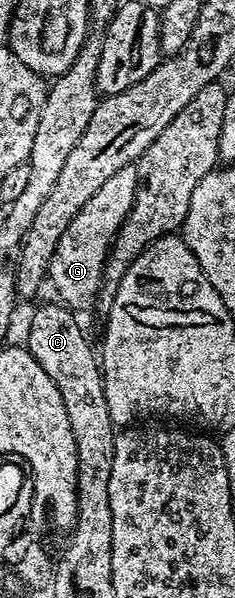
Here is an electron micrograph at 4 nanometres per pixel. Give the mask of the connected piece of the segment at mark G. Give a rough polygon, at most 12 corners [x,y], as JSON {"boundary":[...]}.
{"boundary":[[123,167],[66,225],[48,267],[59,302],[97,302],[140,184]]}

